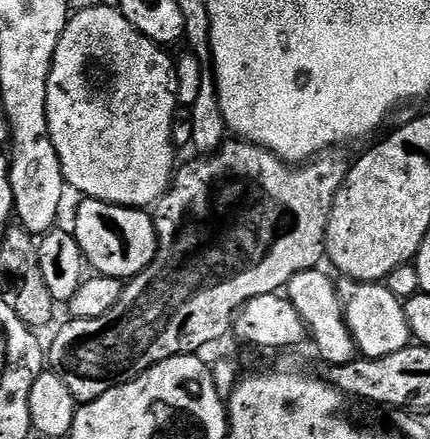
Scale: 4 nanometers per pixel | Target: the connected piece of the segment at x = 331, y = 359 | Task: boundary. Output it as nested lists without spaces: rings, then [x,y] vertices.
[[[322,268],[296,272],[284,287],[284,297],[300,312],[300,320],[304,320],[309,341],[314,341],[319,356],[330,366],[348,364],[356,358],[354,337],[346,327],[346,312],[338,288],[339,283],[333,282]]]

